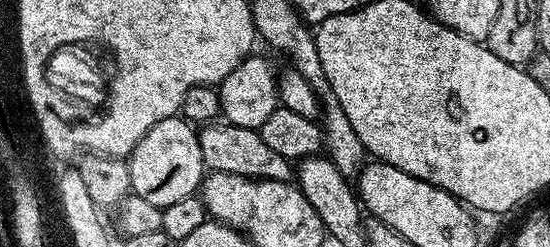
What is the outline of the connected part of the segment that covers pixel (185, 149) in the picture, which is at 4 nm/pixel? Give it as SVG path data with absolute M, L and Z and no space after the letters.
M181 117L165 119L152 125L152 129L140 137L128 156L131 192L144 197L144 201L152 201L152 205L160 208L176 205L176 201L184 201L184 197L195 194L201 188L204 178L198 134Z

